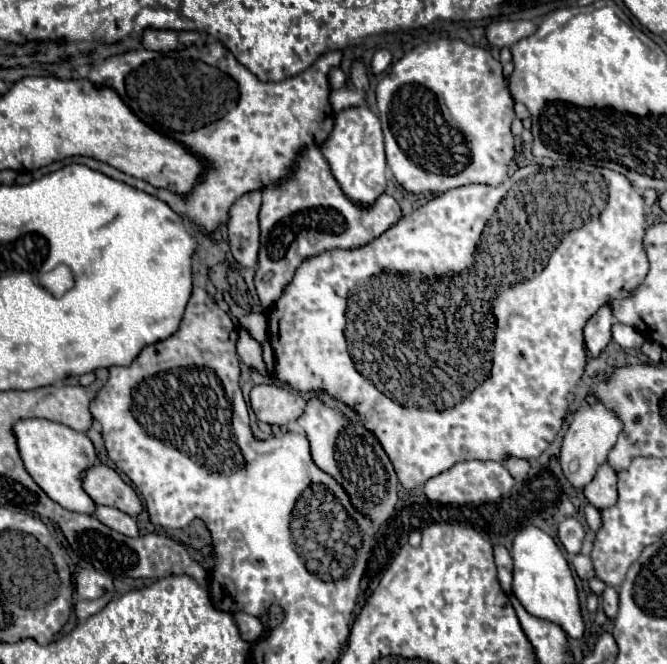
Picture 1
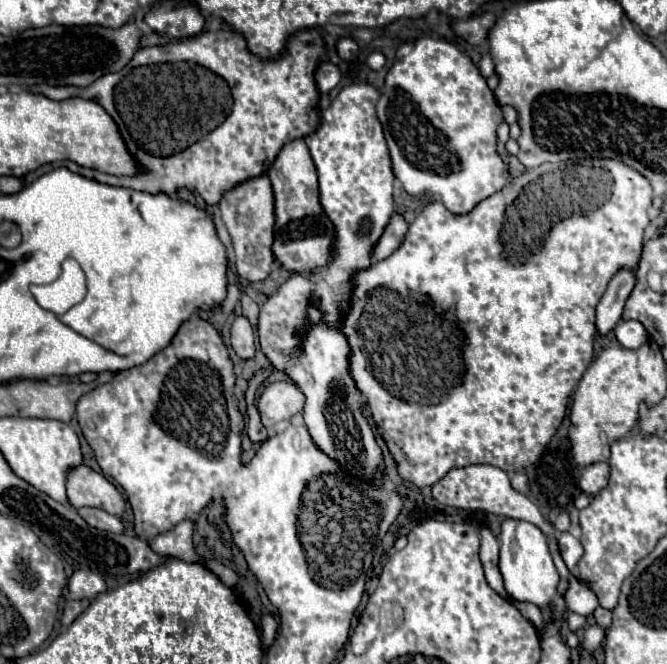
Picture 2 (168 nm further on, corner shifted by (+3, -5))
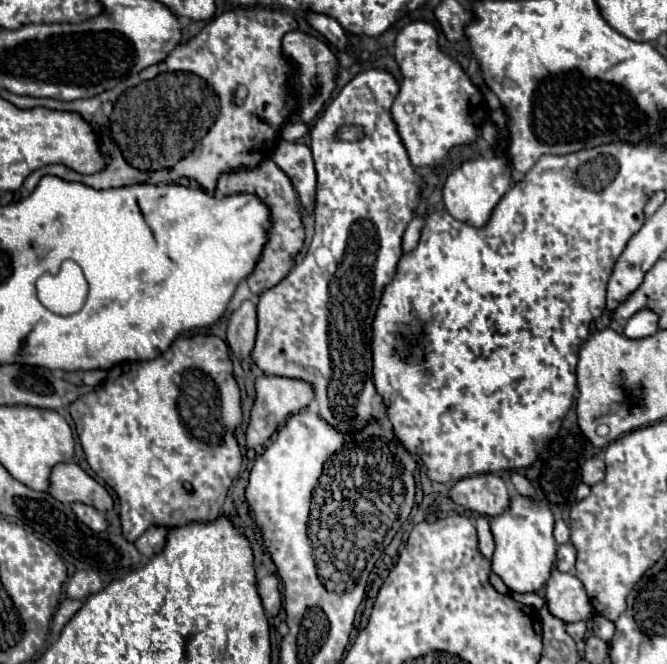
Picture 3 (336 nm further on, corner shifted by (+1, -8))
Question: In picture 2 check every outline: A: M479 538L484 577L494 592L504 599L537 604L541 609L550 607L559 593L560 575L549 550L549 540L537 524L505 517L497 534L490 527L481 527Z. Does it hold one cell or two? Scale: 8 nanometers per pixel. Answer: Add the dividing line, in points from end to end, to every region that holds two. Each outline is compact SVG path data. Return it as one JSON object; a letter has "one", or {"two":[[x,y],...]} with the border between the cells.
{"A":{"two":[[497,533],[498,570],[503,581],[503,588],[511,599]]}}

